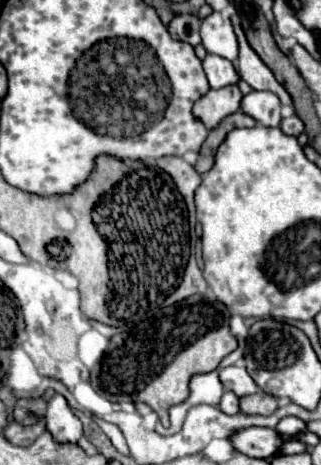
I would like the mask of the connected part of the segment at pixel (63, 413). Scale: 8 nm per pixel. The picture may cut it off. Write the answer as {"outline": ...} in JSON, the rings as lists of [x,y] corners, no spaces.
{"outline":[[[53,396],[49,400],[45,412],[45,428],[57,444],[75,444],[83,434],[79,418],[67,406],[67,400],[63,396]]]}

